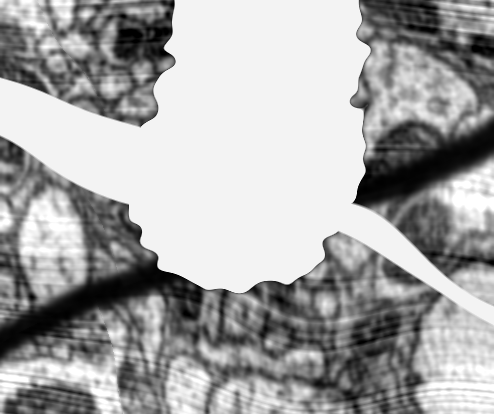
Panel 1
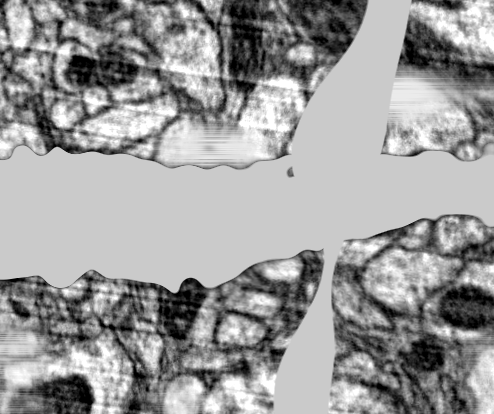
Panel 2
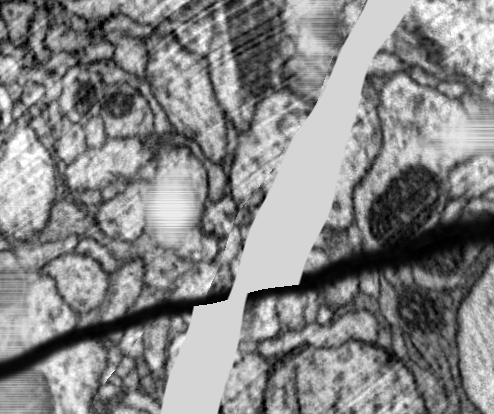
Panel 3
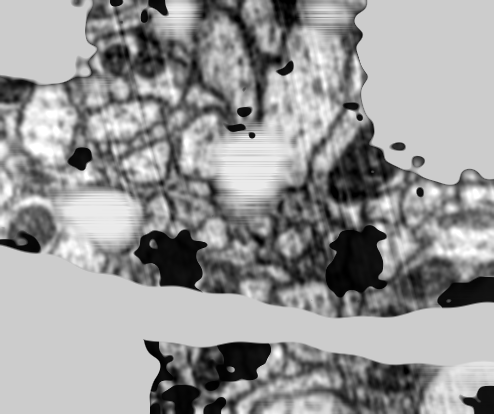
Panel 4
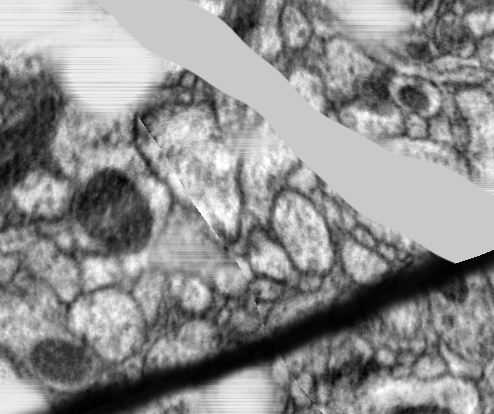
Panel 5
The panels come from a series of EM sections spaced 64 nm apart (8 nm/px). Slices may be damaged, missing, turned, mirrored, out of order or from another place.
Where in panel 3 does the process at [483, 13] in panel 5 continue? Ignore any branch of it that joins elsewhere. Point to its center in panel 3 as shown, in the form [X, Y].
[17, 15]

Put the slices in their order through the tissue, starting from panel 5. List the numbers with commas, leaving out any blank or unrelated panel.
5, 4, 3, 1, 2

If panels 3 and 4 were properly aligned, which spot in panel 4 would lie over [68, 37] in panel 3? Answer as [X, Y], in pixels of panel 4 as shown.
[98, 4]

